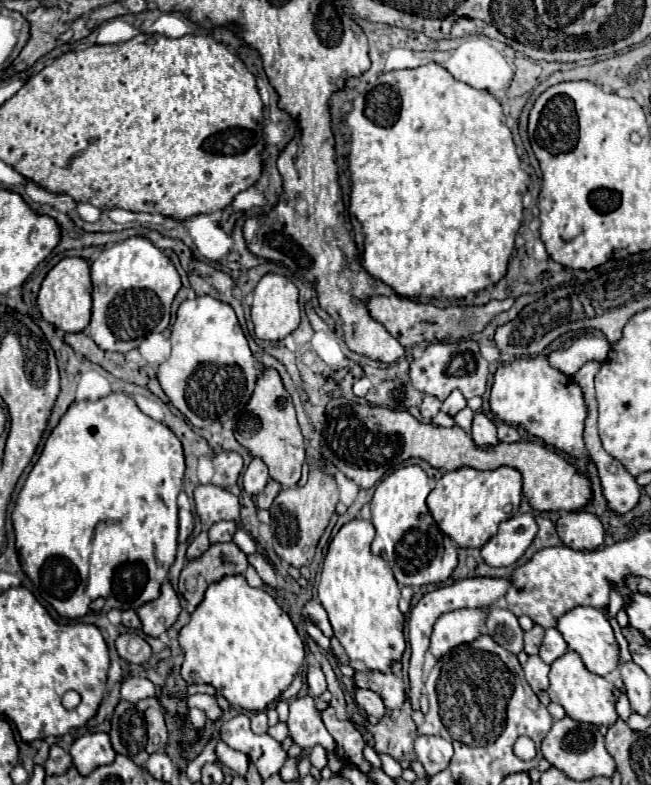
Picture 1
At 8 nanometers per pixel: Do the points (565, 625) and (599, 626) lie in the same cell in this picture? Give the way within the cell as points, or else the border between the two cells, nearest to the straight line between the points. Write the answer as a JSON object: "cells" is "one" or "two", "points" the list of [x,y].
{"cells":"one","points":[[582,627]]}

